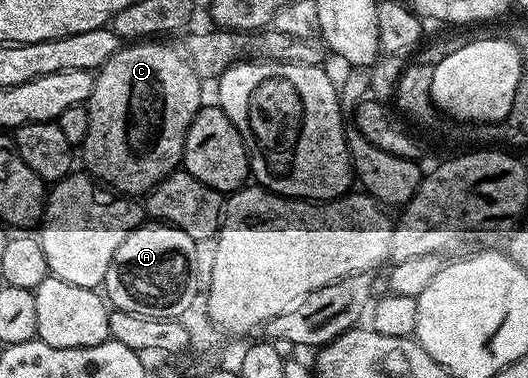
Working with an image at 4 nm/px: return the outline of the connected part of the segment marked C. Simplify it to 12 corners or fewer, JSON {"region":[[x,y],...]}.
{"region":[[170,41],[94,77],[85,170],[126,197],[179,170],[203,80]]}

